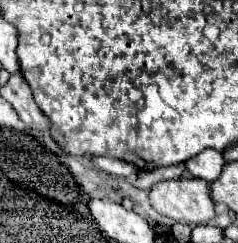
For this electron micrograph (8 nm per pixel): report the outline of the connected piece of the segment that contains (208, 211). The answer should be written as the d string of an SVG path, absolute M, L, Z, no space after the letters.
M181 177L181 179L171 179L171 181L155 183L149 189L149 201L151 201L151 207L157 213L161 213L165 217L171 217L175 221L185 219L189 223L203 225L203 223L207 223L209 219L215 217L215 203L209 197L207 183L203 179L197 179L197 177Z

